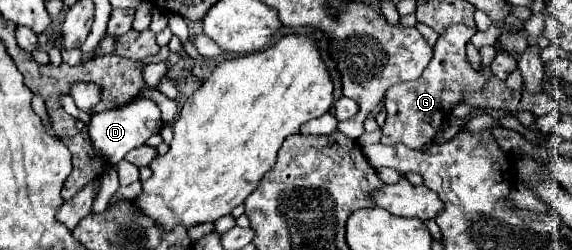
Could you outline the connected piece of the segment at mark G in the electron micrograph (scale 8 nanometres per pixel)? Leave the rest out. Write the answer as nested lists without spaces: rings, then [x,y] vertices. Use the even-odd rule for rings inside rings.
[[[449,26],[441,36],[439,40],[435,42],[433,50],[433,60],[429,62],[429,66],[425,68],[425,72],[413,80],[413,82],[399,82],[395,86],[391,86],[387,90],[387,96],[385,96],[385,102],[387,102],[387,122],[385,126],[381,128],[381,144],[405,144],[409,148],[423,148],[427,144],[433,142],[435,134],[439,132],[441,128],[441,122],[445,121],[455,106],[459,106],[463,100],[465,100],[465,92],[481,92],[487,84],[487,76],[483,72],[477,72],[471,68],[471,64],[467,62],[465,58],[465,44],[471,40],[471,36],[477,32],[477,28],[467,28],[467,26]]]

